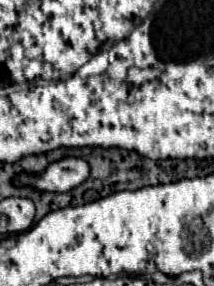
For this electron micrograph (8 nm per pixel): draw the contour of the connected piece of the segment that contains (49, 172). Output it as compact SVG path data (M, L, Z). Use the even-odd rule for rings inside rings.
M66 156L49 164L47 170L39 176L31 174L17 176L17 182L47 192L69 192L79 184L83 184L87 176L89 176L89 164L83 158Z

